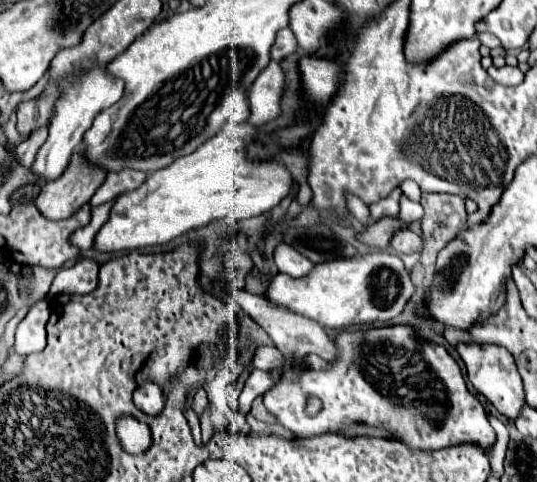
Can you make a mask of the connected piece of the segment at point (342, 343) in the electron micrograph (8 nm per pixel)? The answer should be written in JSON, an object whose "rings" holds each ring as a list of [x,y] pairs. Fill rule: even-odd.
{"rings":[[[392,325],[382,329],[360,329],[346,327],[336,337],[336,359],[328,361],[326,369],[302,369],[302,375],[296,383],[280,381],[272,389],[264,393],[264,405],[270,413],[276,413],[276,419],[290,429],[298,439],[314,437],[322,433],[338,431],[342,425],[366,423],[372,427],[382,427],[392,431],[400,441],[408,443],[412,449],[444,449],[460,443],[476,443],[486,451],[496,441],[496,433],[488,423],[488,415],[480,401],[468,391],[464,377],[460,373],[454,357],[436,343],[428,343],[416,337],[410,325]],[[314,395],[322,401],[322,409],[318,415],[306,413],[308,397]]]}

